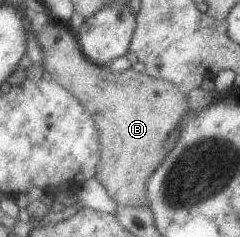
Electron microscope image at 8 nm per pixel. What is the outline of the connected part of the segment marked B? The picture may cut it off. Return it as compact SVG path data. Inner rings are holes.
M47 24L37 29L40 45L44 48L46 57L43 62L46 71L52 79L69 89L83 104L86 104L95 117L101 122L103 140L103 160L97 171L97 178L103 182L110 197L121 205L149 206L147 180L159 168L159 162L165 160L167 150L165 142L169 134L178 128L179 121L191 109L188 95L171 81L155 78L147 72L138 72L133 68L124 71L111 71L106 65L98 65L84 52L77 33L73 34L63 24Z

